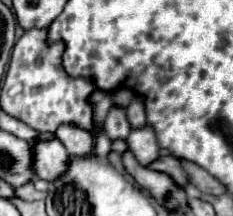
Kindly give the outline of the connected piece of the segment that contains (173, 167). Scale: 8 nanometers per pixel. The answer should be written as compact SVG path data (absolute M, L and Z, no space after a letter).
M174 155L158 157L158 159L156 159L156 161L152 161L148 167L150 167L150 169L154 169L154 171L162 171L162 173L172 175L172 179L176 179L176 183L178 183L178 185L186 185L184 169L180 167L180 159L176 159Z

